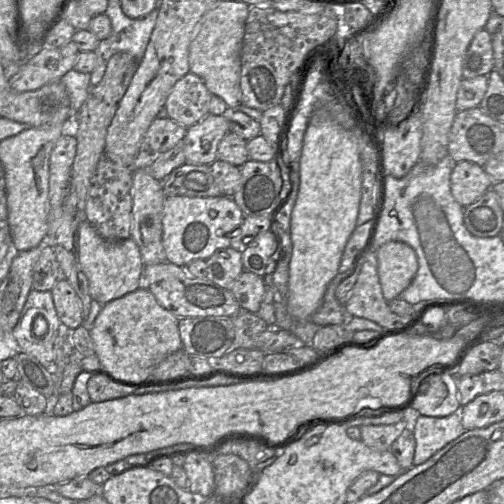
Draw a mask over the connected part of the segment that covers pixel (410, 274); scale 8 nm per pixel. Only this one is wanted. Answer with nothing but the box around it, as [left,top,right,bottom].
[375,241,418,302]

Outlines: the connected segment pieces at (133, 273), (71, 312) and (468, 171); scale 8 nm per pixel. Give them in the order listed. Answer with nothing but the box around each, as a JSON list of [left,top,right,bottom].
[[78,221,144,305],[51,279,83,330],[451,161,494,208]]

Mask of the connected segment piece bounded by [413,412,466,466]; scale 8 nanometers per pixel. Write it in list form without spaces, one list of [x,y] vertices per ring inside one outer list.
[[[455,412],[447,417],[420,415],[413,431],[415,438],[413,466],[426,462],[465,431],[460,420],[460,412]]]

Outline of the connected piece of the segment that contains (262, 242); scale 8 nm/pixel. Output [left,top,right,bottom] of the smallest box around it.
[241,230,277,276]

